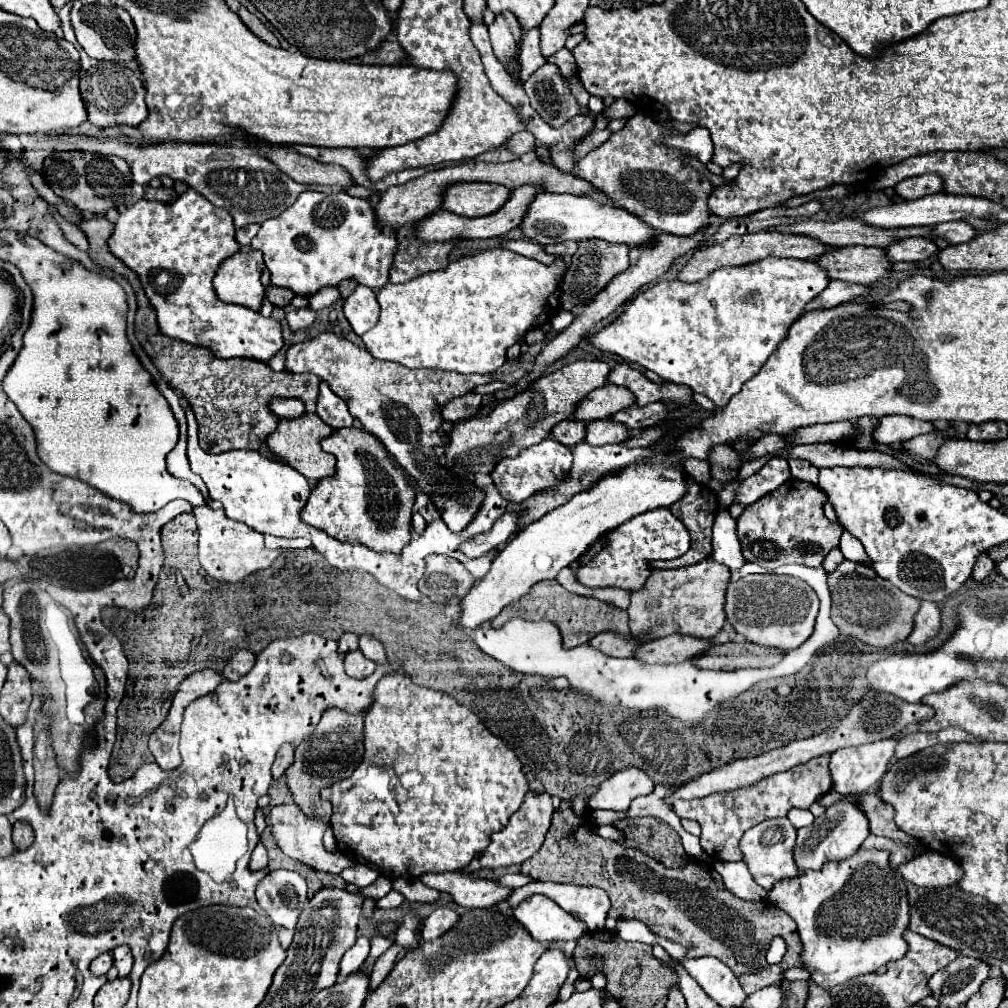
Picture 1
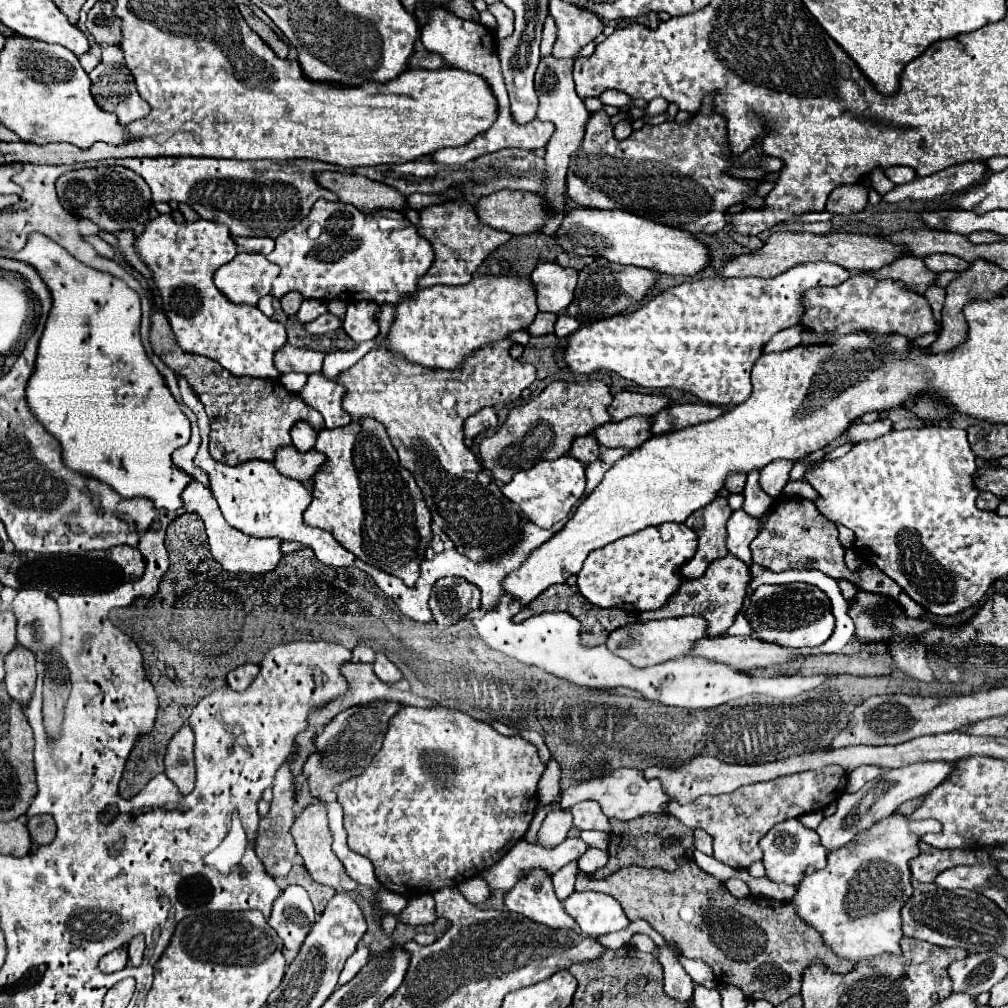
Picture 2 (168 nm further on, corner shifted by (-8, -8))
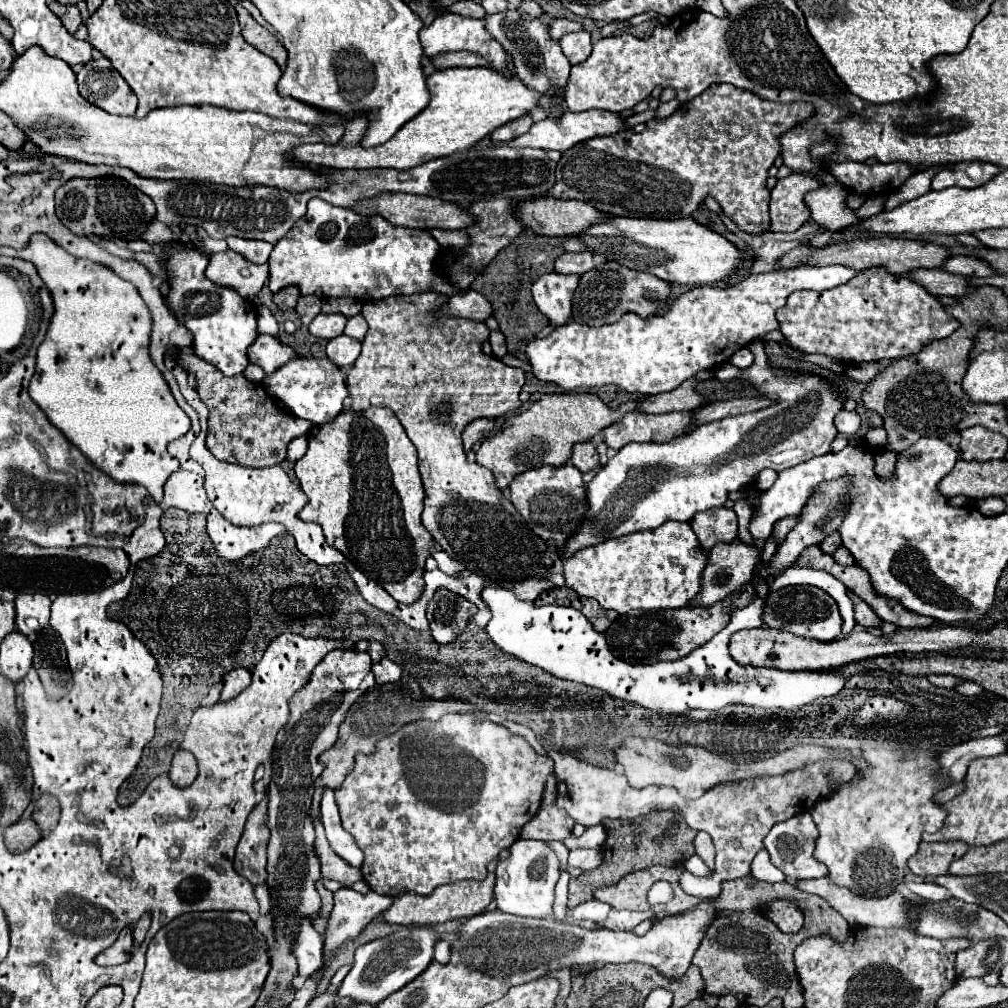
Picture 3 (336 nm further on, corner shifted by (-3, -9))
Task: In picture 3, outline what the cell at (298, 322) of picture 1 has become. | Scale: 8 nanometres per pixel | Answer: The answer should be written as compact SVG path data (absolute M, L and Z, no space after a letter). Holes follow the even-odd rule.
M332 313L332 315L316 315L310 323L310 333L316 335L316 337L322 337L322 339L334 339L336 335L340 335L344 331L344 325L346 325L346 317L344 315L338 315L338 313Z

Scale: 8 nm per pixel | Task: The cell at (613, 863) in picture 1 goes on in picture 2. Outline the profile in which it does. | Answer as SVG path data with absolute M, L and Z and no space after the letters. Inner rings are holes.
M693 860L679 866L675 872L665 872L661 868L621 868L603 880L591 880L585 874L577 876L575 890L595 890L613 896L625 910L629 920L643 919L649 922L653 930L657 930L665 940L675 942L687 958L701 958L707 962L721 984L733 984L743 990L747 1000L767 1000L773 1006L787 1000L789 996L799 994L803 970L811 962L825 962L831 970L843 974L849 972L855 962L843 960L823 942L821 934L809 926L801 924L801 918L791 902L765 900L765 898L735 898L721 880L703 872Z

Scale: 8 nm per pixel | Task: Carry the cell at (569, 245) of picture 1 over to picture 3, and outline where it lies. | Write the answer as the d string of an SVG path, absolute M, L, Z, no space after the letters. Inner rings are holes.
M590 251L584 253L562 253L556 259L556 271L558 273L574 273L582 275L594 267L594 259Z

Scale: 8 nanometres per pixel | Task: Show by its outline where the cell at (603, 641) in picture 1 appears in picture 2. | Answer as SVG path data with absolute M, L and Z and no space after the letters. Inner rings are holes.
M681 616L681 618L669 618L669 620L649 620L649 622L635 622L617 628L607 638L607 648L613 654L619 654L627 662L631 662L637 668L655 666L679 656L689 654L691 646L707 636L707 620L701 616Z

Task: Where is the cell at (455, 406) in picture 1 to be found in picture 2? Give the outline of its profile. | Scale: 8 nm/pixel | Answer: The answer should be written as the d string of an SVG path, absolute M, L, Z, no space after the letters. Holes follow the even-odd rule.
M483 408L479 412L475 412L473 416L467 418L465 422L465 436L467 438L475 438L477 434L495 428L497 426L497 414L493 408Z

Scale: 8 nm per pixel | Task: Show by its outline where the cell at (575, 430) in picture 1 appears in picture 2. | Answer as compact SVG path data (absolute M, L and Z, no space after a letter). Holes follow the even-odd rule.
M589 434L589 436L579 436L575 444L571 446L571 456L577 458L583 464L595 462L599 458L599 442Z

